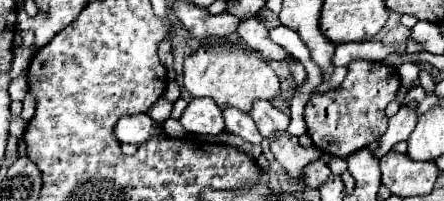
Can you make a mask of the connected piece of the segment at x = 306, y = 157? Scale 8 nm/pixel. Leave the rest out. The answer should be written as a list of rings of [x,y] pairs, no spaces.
[[[289,132],[287,134],[275,134],[275,138],[271,138],[269,142],[271,142],[273,156],[277,158],[277,162],[285,168],[285,172],[291,178],[301,178],[303,168],[321,156],[321,152],[315,146],[301,148],[299,138],[289,134]]]

